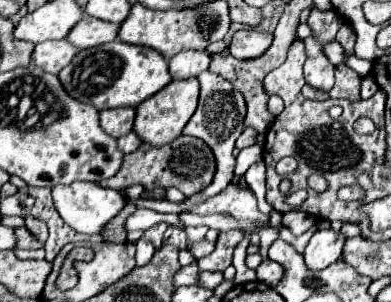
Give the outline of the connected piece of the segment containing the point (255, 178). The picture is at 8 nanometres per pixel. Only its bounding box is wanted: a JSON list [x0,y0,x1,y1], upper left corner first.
[245,161,271,215]

